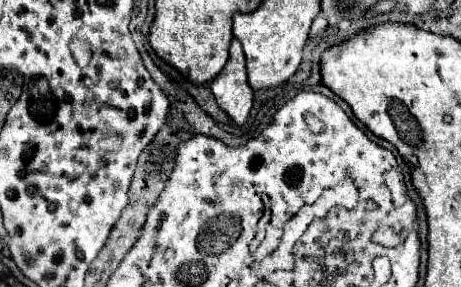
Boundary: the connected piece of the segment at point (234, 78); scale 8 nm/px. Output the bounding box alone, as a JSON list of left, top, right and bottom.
[210,39,252,125]

